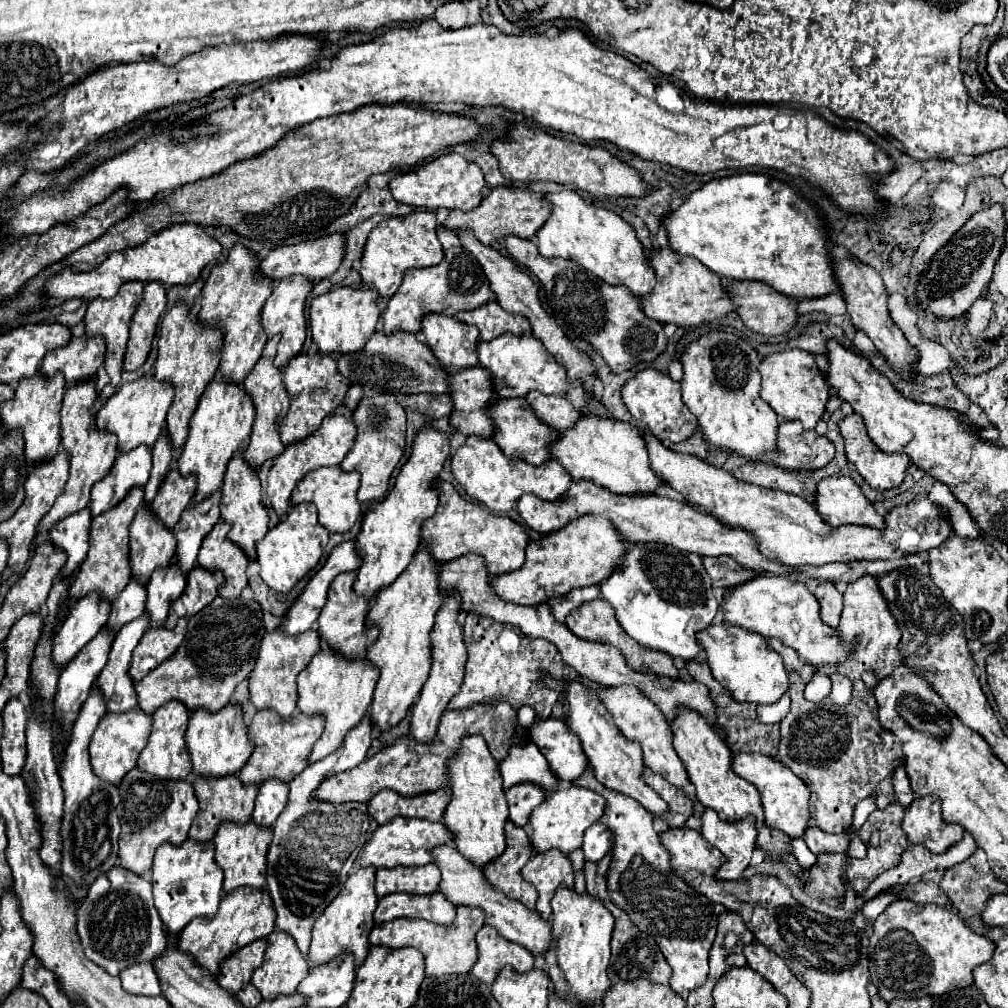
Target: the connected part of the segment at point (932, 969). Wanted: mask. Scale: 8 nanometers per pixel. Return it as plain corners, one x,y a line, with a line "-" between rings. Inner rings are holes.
899,899
899,901
893,901
879,917
877,921
873,923
873,935
871,935
871,943
869,943
869,973
871,973
871,981
873,985
877,985
879,989
879,995
889,1003
893,999
919,999
919,997
925,997
925,995
943,995
955,987
967,987
973,983
973,969
987,963
993,953
995,953
995,943
975,931
971,931
957,915
955,909
945,909
945,907
915,907
915,903
911,903
909,899

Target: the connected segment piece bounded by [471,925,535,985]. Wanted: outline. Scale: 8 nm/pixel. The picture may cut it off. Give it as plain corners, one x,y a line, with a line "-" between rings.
485,925
483,929
479,929
477,947
479,947
479,961
473,965
471,971
477,979
483,979
483,983
487,985
495,981
497,973
505,965
511,965
517,973
533,969
535,963
533,955
525,947
501,937
493,927

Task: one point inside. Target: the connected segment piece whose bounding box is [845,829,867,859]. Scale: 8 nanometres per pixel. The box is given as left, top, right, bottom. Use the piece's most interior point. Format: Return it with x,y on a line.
857,850

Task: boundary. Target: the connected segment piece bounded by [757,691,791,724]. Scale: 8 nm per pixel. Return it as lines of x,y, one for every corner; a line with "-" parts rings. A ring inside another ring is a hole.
788,691
783,694
779,701
771,705
757,705
757,718
763,724
780,723
790,709
791,700

